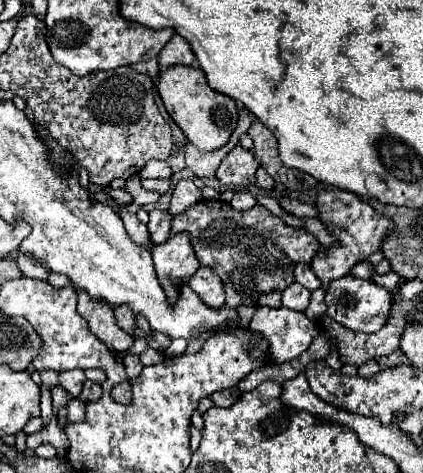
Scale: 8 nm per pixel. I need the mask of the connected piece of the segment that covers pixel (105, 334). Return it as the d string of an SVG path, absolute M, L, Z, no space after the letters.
M77 289L79 301L77 301L77 313L87 319L89 329L109 347L109 349L119 349L119 351L127 351L133 347L133 337L129 333L125 333L123 329L117 327L115 317L113 317L113 309L109 303L105 303L103 299L93 299L89 297L85 291Z

